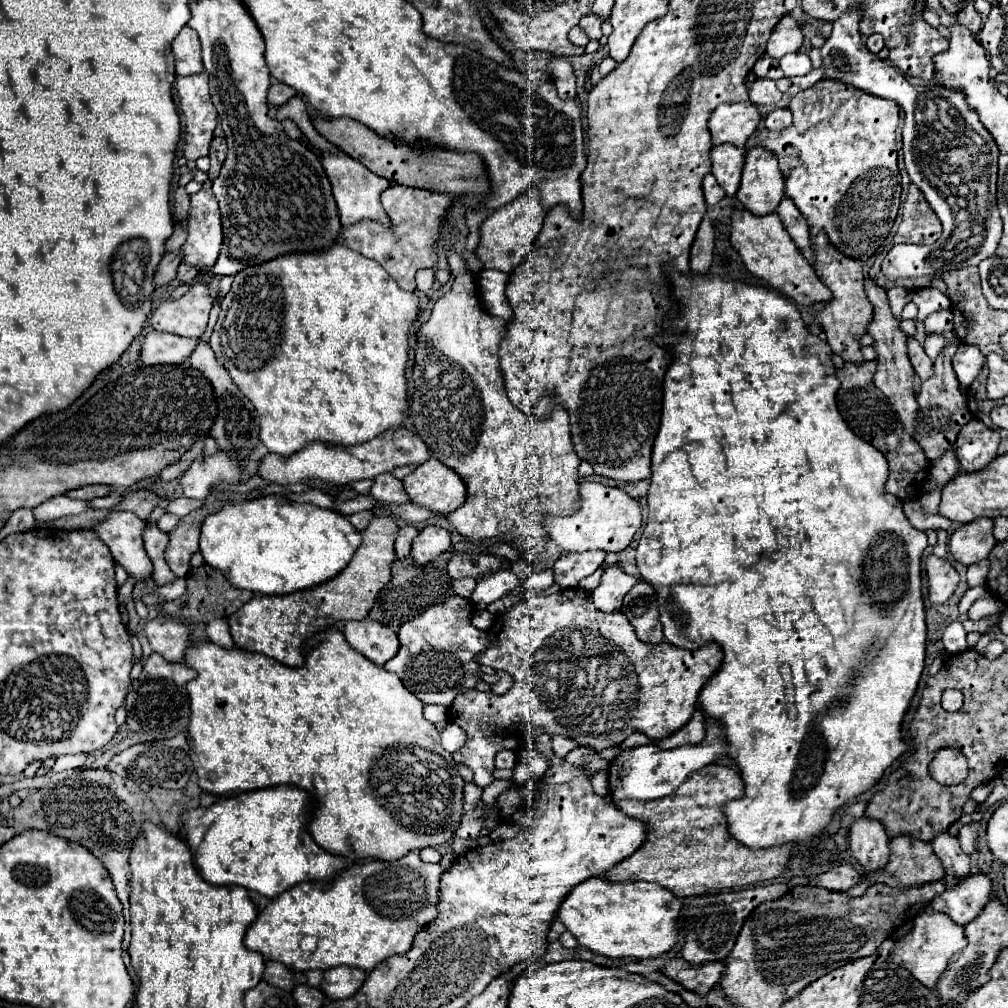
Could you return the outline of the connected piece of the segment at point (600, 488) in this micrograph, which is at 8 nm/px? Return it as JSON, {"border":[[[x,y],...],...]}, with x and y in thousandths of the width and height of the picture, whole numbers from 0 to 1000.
{"border":[[[583,476],[573,478],[573,492],[575,492],[575,504],[569,510],[540,514],[538,522],[544,534],[562,548],[581,548],[581,546],[617,548],[633,528],[637,518],[633,498],[615,484],[605,484]]]}

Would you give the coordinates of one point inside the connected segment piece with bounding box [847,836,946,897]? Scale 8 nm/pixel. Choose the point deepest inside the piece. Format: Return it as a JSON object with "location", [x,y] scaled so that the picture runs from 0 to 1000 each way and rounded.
{"location":[905,855]}

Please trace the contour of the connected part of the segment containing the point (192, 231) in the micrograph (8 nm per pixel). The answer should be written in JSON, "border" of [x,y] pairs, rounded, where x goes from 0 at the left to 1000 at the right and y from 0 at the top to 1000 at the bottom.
{"border":[[[204,179],[198,190],[188,194],[187,236],[181,244],[181,260],[192,264],[194,268],[210,266],[220,242],[218,206],[208,185],[210,181]]]}

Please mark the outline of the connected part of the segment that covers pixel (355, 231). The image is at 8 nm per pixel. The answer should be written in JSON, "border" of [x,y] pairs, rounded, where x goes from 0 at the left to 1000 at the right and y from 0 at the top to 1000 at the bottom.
{"border":[[[389,183],[377,194],[377,198],[379,198],[383,212],[389,218],[389,228],[383,228],[379,222],[373,222],[373,220],[357,220],[347,226],[341,226],[339,238],[341,238],[341,242],[345,242],[345,246],[349,246],[349,248],[357,250],[359,254],[369,256],[377,264],[381,264],[385,268],[385,272],[397,282],[397,286],[413,288],[411,272],[417,266],[431,266],[431,262],[433,262],[433,250],[429,246],[429,240],[435,234],[437,218],[442,212],[448,194]]]}

